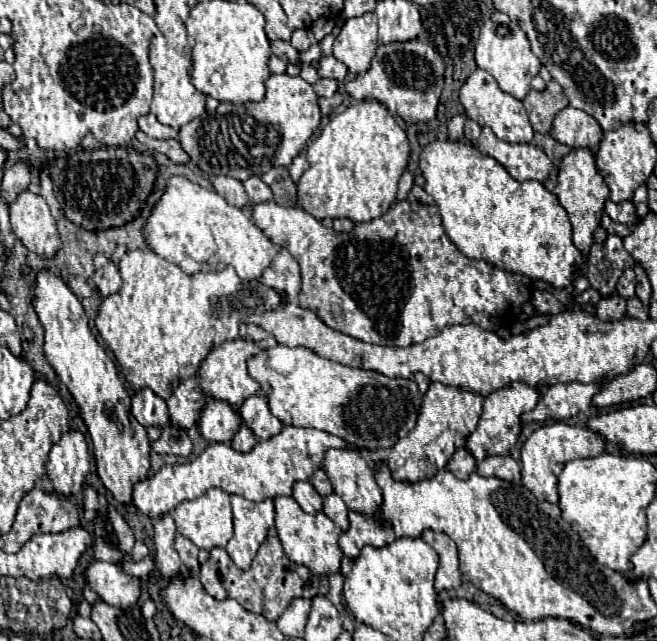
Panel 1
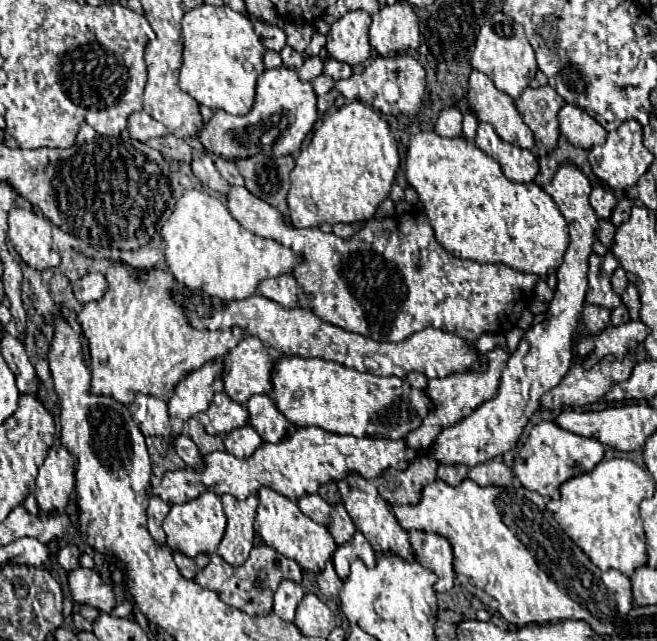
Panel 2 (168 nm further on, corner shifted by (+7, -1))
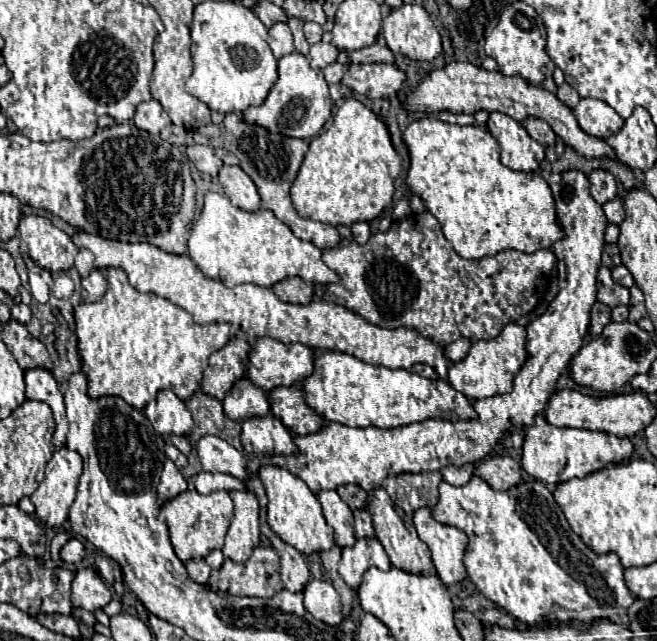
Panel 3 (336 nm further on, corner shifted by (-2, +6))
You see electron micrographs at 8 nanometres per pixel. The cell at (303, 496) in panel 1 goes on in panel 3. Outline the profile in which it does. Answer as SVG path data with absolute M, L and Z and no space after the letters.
M326 490L318 494L318 500L324 510L324 518L328 526L334 530L334 540L340 548L354 546L354 514L352 510L340 500L340 496L334 490Z

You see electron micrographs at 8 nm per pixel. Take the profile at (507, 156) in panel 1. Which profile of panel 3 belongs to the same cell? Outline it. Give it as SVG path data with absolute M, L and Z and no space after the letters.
M492 112L488 120L488 130L502 148L500 160L504 166L522 172L538 170L540 162L544 160L544 146L532 140L520 122L506 114Z

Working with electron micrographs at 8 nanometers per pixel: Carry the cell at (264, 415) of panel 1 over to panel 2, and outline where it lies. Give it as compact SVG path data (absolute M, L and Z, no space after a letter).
M253 395L243 407L249 411L249 425L267 443L279 443L295 431L295 425L285 419L269 395Z

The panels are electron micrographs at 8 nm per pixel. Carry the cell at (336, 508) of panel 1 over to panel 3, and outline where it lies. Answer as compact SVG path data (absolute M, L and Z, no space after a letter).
M356 510L354 512L354 520L356 520L354 528L356 528L356 536L358 538L376 538L372 516L366 510Z

